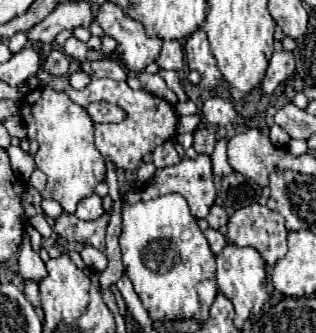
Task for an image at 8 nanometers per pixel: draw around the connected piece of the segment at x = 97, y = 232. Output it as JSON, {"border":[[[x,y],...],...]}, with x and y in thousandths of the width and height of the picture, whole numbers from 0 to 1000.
{"border":[[[326,640],[301,664],[256,664],[237,646],[187,646],[174,658],[168,694],[218,727],[275,730],[316,751],[332,751],[332,694],[339,670],[351,658],[351,640]]]}

